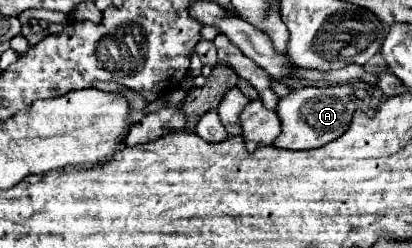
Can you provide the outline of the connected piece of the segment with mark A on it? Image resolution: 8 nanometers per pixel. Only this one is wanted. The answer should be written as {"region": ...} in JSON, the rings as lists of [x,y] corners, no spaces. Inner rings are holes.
{"region":[[[346,83],[346,85],[334,85],[334,87],[300,87],[292,91],[290,95],[282,97],[276,113],[282,121],[282,133],[272,143],[280,149],[292,149],[292,151],[304,151],[304,149],[316,149],[332,141],[334,137],[340,137],[346,133],[352,115],[356,111],[356,105],[348,99],[352,91],[364,89],[364,83]]]}

